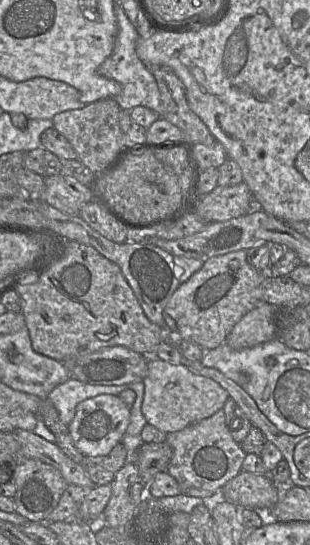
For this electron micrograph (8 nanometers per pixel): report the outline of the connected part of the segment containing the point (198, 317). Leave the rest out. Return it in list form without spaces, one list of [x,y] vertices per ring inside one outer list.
[[[245,250],[209,258],[199,271],[179,285],[167,303],[164,313],[176,322],[180,340],[193,342],[205,351],[217,348],[225,343],[233,327],[244,315],[259,304],[266,303],[262,302],[262,282],[266,273],[258,271],[248,263]]]

